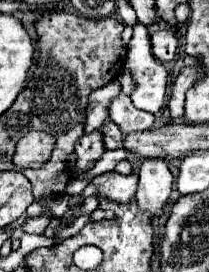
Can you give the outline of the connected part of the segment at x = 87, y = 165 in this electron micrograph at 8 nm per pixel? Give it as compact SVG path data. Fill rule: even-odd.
M95 131L91 135L83 135L75 145L75 153L77 153L75 169L77 171L89 171L95 165L95 161L103 155L103 151L105 151L103 135L99 131Z

